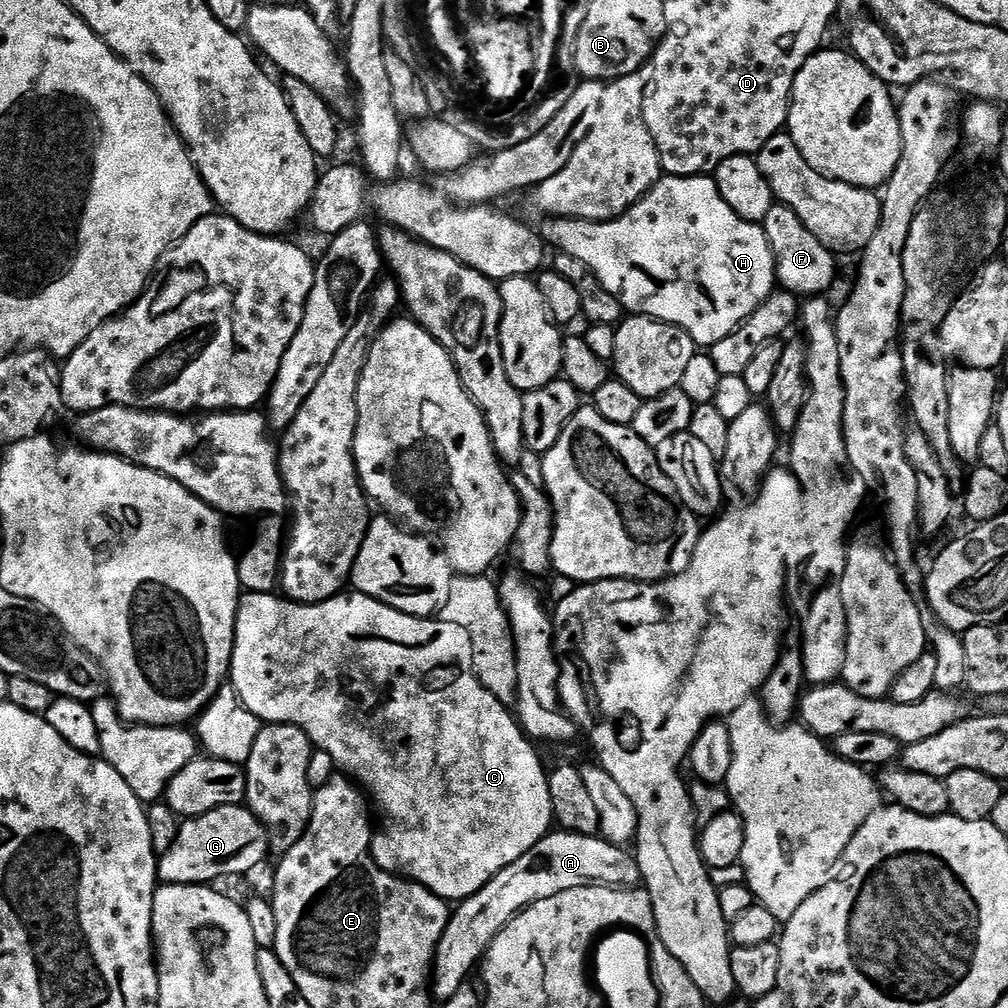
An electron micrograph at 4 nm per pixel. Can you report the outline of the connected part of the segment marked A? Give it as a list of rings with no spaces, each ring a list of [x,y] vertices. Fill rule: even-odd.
[[[553,830],[548,835],[543,836],[522,858],[510,862],[506,870],[498,870],[478,894],[470,898],[459,901],[455,905],[454,911],[448,917],[448,925],[438,942],[436,958],[432,962],[432,974],[430,980],[430,992],[437,1001],[443,1002],[454,998],[454,994],[462,987],[465,987],[468,975],[472,971],[477,971],[478,965],[483,961],[492,944],[492,940],[502,931],[512,919],[529,908],[534,902],[542,902],[546,898],[554,898],[554,894],[562,894],[566,890],[581,888],[587,884],[603,884],[605,888],[635,888],[641,883],[640,871],[635,855],[627,847],[606,842],[603,836],[587,836],[577,832],[565,832],[563,830]]]

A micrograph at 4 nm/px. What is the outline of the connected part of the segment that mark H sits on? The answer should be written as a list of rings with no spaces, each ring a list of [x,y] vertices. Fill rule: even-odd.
[[[661,175],[652,191],[615,220],[575,220],[557,216],[543,221],[538,235],[549,249],[582,262],[624,307],[625,313],[649,316],[682,328],[701,349],[710,350],[746,321],[777,287],[776,263],[763,227],[743,220],[726,206],[711,175]]]

